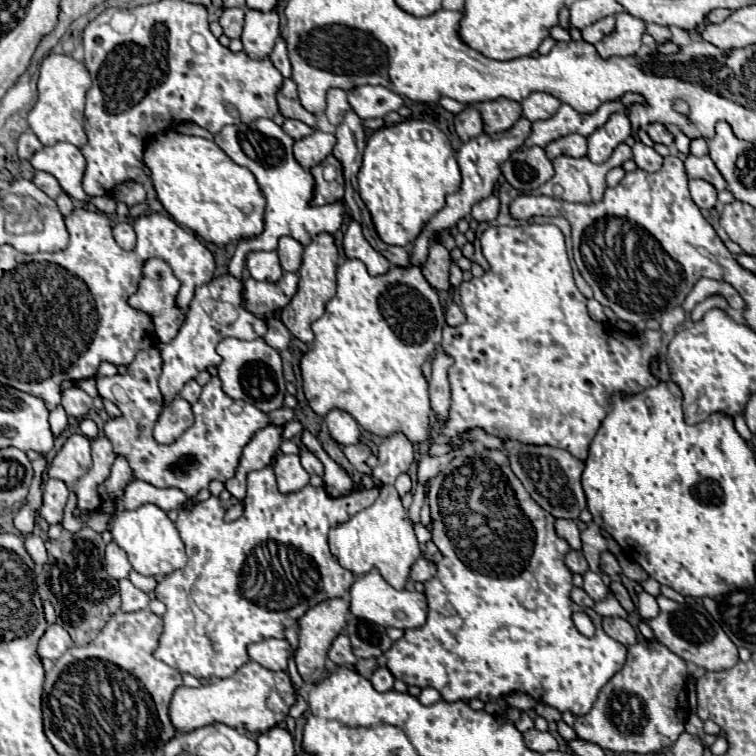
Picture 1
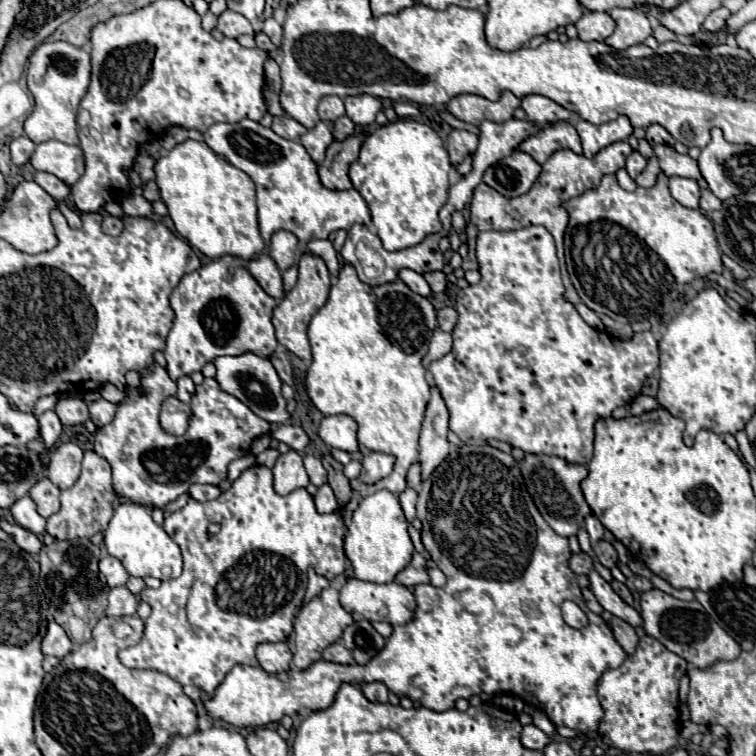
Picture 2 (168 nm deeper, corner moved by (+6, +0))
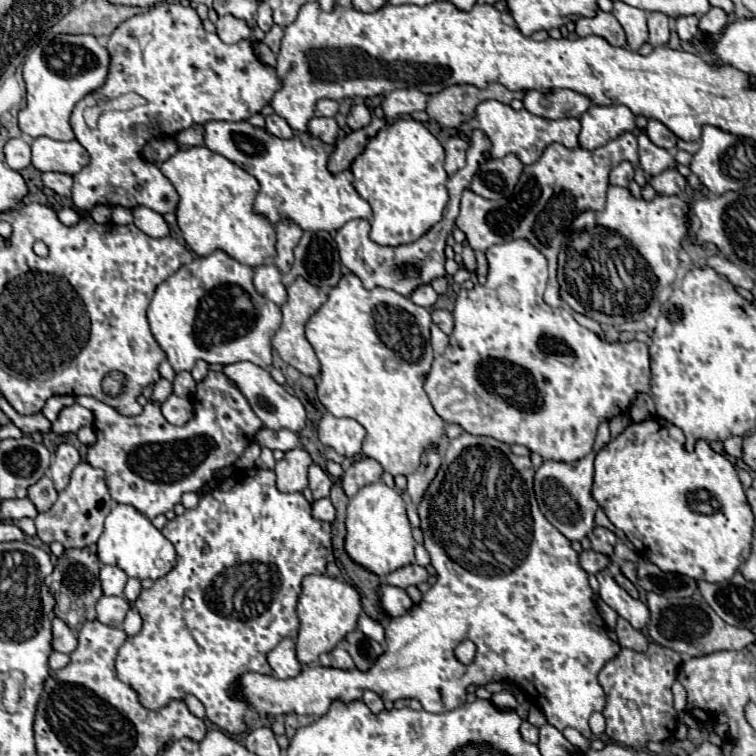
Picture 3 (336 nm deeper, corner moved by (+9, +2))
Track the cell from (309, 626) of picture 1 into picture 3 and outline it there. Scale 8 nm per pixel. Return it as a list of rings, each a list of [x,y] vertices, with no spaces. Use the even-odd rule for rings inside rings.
[[[309,575],[303,579],[303,591],[297,603],[299,617],[299,637],[295,643],[297,659],[303,665],[315,663],[321,653],[331,651],[347,633],[357,627],[357,617],[361,613],[361,601],[357,591],[349,587],[349,583],[327,577],[327,575]]]

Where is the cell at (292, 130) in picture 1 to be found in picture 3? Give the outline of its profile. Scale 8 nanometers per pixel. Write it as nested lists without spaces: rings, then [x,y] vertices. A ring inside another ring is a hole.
[[[273,113],[273,115],[267,115],[265,119],[267,119],[267,131],[273,133],[275,137],[281,137],[281,139],[291,139],[293,137],[293,129],[289,127],[289,123],[283,117]]]

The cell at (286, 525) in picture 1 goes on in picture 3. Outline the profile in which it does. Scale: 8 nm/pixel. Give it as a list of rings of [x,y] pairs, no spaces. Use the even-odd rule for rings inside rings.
[[[251,467],[251,469],[237,469],[233,471],[227,479],[223,479],[211,493],[201,495],[199,505],[195,509],[187,509],[183,515],[167,521],[167,525],[161,529],[161,533],[175,545],[177,551],[177,565],[161,579],[155,581],[155,585],[151,589],[143,589],[141,595],[135,601],[137,611],[143,617],[143,627],[137,635],[127,637],[127,641],[123,643],[123,647],[117,651],[117,659],[115,659],[115,667],[117,667],[117,675],[121,681],[129,683],[141,697],[141,703],[149,709],[159,709],[165,703],[169,703],[171,699],[183,699],[187,693],[193,693],[203,705],[205,705],[205,713],[207,717],[219,725],[223,731],[227,733],[243,733],[245,725],[243,725],[243,713],[247,709],[247,703],[243,703],[241,699],[237,699],[233,695],[235,689],[235,681],[239,679],[241,673],[245,671],[257,671],[257,673],[271,673],[271,667],[267,663],[267,653],[279,645],[283,639],[295,639],[297,637],[297,629],[299,629],[299,619],[295,615],[295,605],[299,601],[301,595],[301,581],[307,575],[325,575],[327,573],[327,563],[335,561],[333,557],[333,549],[331,549],[331,523],[325,521],[317,521],[311,515],[311,505],[309,501],[301,495],[301,493],[281,493],[275,487],[275,473],[271,469],[259,469],[259,467]],[[203,547],[209,547],[209,551],[205,553]],[[157,609],[157,611],[155,611]],[[187,623],[187,625],[185,625]],[[153,635],[153,637],[151,637]]]

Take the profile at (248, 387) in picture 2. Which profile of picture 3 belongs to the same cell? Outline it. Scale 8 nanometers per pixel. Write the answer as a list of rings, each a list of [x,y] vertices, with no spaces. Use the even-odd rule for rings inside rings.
[[[231,363],[231,365],[223,365],[223,373],[225,377],[245,395],[245,399],[249,401],[253,413],[263,421],[265,427],[279,431],[279,429],[289,429],[293,433],[299,433],[305,427],[305,409],[301,405],[301,401],[293,395],[289,395],[271,375],[267,369],[255,365],[255,363]]]

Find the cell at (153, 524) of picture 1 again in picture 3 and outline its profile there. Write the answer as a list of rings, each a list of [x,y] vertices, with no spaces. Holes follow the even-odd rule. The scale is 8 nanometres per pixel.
[[[115,505],[105,519],[105,531],[97,541],[97,555],[105,565],[121,567],[135,579],[159,579],[175,567],[175,547],[163,533],[135,507]]]

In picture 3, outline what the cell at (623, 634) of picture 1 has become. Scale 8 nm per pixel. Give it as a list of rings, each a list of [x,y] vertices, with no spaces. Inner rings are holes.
[[[619,617],[617,625],[615,625],[615,633],[617,633],[617,639],[619,639],[621,647],[633,649],[633,651],[647,651],[647,645],[649,645],[647,637],[641,631],[633,629],[629,621]]]

